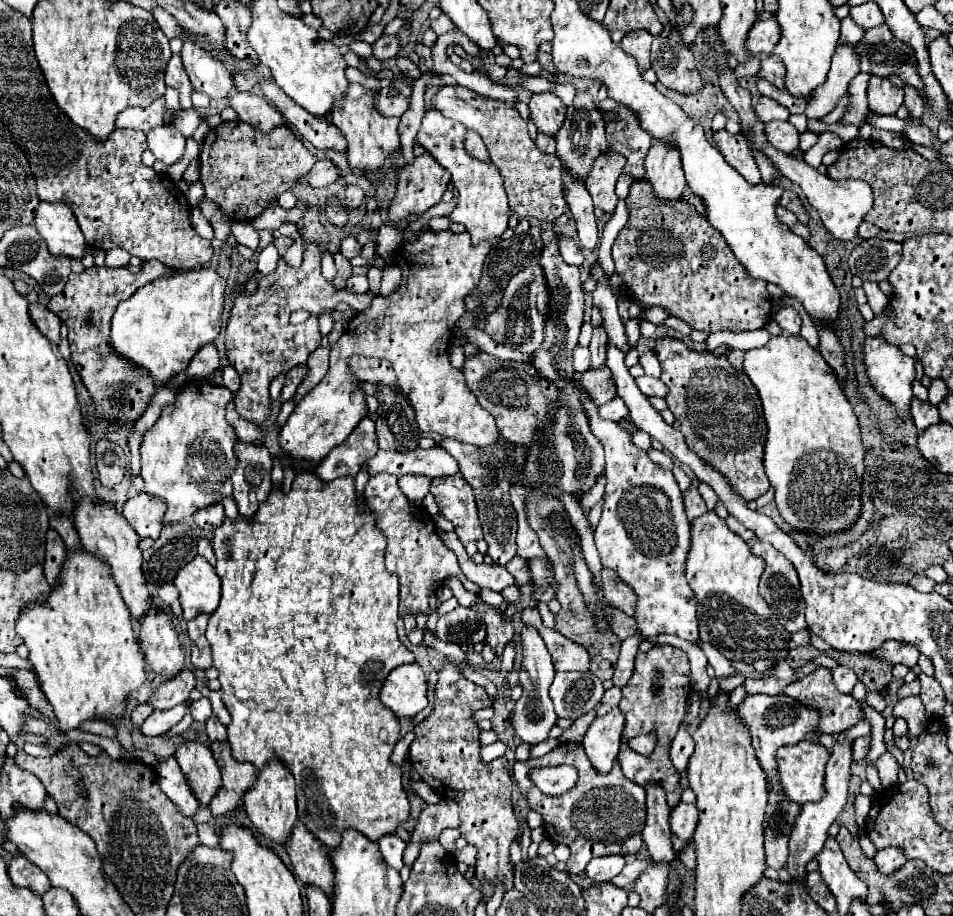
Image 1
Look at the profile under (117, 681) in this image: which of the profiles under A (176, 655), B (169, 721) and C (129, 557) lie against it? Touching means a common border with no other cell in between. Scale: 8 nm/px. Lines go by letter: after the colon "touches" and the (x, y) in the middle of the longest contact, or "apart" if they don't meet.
A: touches (142, 649)
B: apart
C: touches (111, 579)

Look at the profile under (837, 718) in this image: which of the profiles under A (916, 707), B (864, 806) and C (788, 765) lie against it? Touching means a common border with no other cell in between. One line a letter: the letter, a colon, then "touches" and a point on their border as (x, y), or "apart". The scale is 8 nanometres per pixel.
A: apart
B: apart
C: touches (812, 741)

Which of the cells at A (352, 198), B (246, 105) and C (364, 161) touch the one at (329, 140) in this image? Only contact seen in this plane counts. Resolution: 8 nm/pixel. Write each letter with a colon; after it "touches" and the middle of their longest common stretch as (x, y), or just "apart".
A: apart
B: touches (274, 107)
C: touches (339, 131)

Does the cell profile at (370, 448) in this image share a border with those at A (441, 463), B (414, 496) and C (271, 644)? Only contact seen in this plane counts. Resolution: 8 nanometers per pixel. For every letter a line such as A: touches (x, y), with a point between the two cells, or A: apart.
A: touches (371, 457)
B: apart
C: touches (332, 479)

